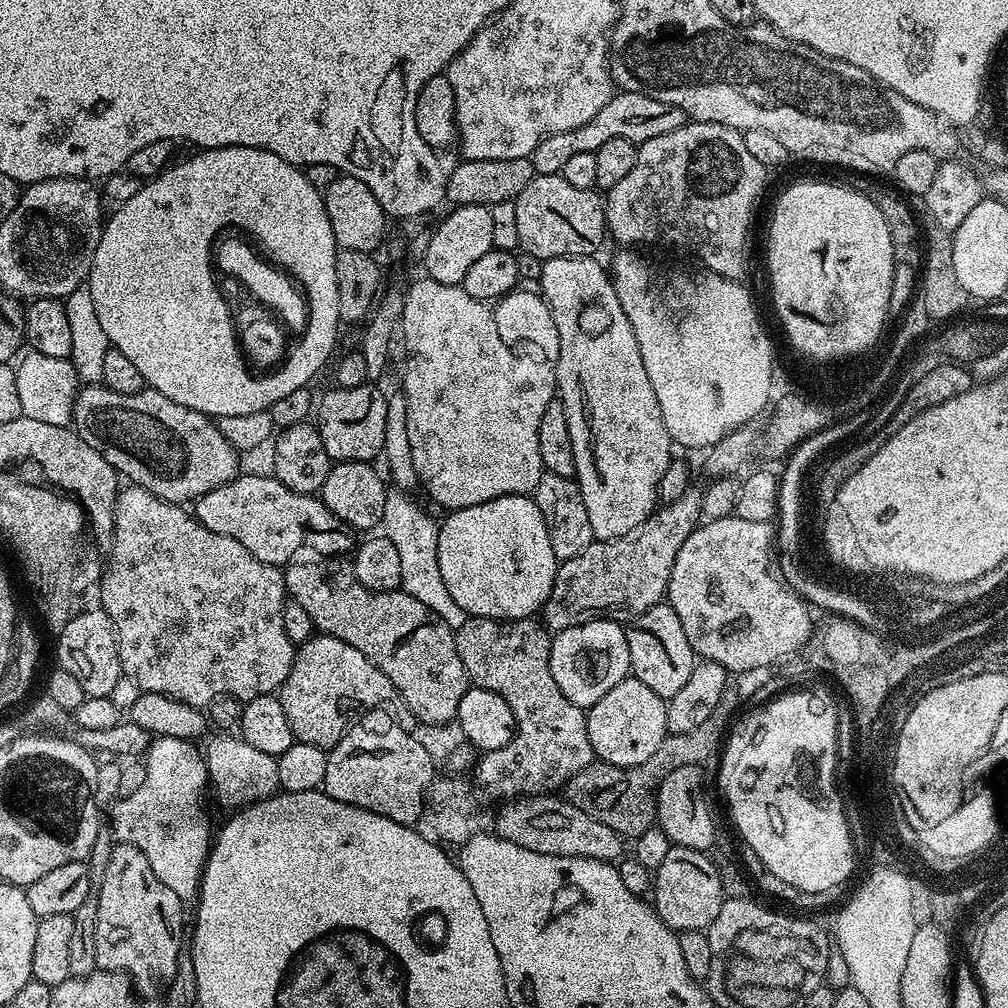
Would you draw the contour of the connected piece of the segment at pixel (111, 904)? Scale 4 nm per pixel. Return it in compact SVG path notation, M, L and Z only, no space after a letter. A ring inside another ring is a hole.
M120 842L113 847L104 877L98 881L95 897L98 902L97 969L106 972L123 972L131 979L135 991L141 997L142 995L159 997L168 981L174 978L182 955L180 942L183 934L184 937L186 934L186 928L184 932L185 905L178 898L178 894L174 894L174 890L169 890L168 887L162 886L162 882L158 882L158 874L150 870L150 862L146 862L146 854L142 854L138 846Z

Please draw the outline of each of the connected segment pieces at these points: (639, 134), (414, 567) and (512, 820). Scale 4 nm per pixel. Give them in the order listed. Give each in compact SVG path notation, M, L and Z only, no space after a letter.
M620 90L612 95L606 106L602 106L602 110L598 110L598 114L594 114L594 118L590 118L590 122L578 126L572 132L550 134L545 140L538 142L530 157L532 171L537 176L555 176L560 173L562 166L566 166L572 155L596 152L598 146L603 146L610 138L643 142L650 138L658 138L658 134L670 134L685 122L684 111L678 106L670 106L670 102L658 102L658 98Z
M403 489L386 490L386 503L383 507L383 518L380 523L381 533L388 541L394 543L401 559L401 589L417 598L440 620L450 625L453 630L463 626L468 613L462 610L458 602L450 595L446 582L442 579L441 567L438 566L438 538L440 530L437 521L433 521Z
M537 794L507 801L501 807L504 809L496 816L495 835L506 842L514 842L514 846L522 846L538 854L581 856L609 862L619 861L625 855L625 841L614 830L610 830L610 826L590 818L590 814L578 810L578 806L566 798L548 795L552 794Z

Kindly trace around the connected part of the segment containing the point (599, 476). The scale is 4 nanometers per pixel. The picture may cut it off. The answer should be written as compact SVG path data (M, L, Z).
M559 256L545 260L538 288L552 311L560 339L560 354L555 357L554 371L558 398L564 404L570 442L574 446L574 479L582 490L582 501L586 504L595 539L619 541L631 537L653 515L660 483L674 459L674 441L666 430L654 386L650 386L650 378L646 378L646 366L642 366L634 330L622 310L622 302L618 302L612 277L598 261L591 256Z

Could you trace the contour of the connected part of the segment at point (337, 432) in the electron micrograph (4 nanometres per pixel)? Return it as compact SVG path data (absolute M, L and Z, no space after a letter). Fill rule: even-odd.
M369 382L362 386L350 386L349 388L329 387L330 390L324 397L318 400L318 427L322 434L322 443L326 446L326 454L330 454L333 462L349 460L350 462L372 462L383 453L384 439L386 438L386 406L388 396L380 393L375 383Z

